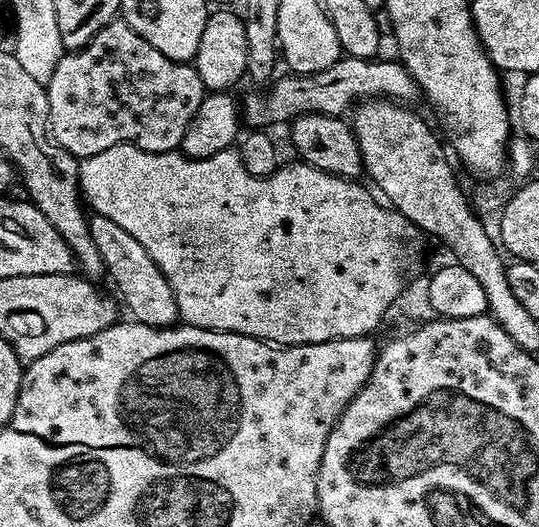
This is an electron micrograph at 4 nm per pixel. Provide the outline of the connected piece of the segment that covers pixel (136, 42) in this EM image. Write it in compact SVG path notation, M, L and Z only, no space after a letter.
M122 18L113 19L104 28L97 30L95 37L84 48L68 51L61 57L53 70L53 78L49 78L45 87L49 98L49 122L53 138L62 148L69 150L69 154L73 154L77 158L101 154L101 150L109 150L118 144L132 144L146 152L174 152L179 148L181 138L185 134L185 126L189 126L193 114L197 114L197 106L201 106L205 95L203 83L197 74L194 63L165 58L165 54L161 54L161 50L157 50L152 44L145 42L145 38L141 38L141 34L137 34L137 30L130 28L126 20Z

